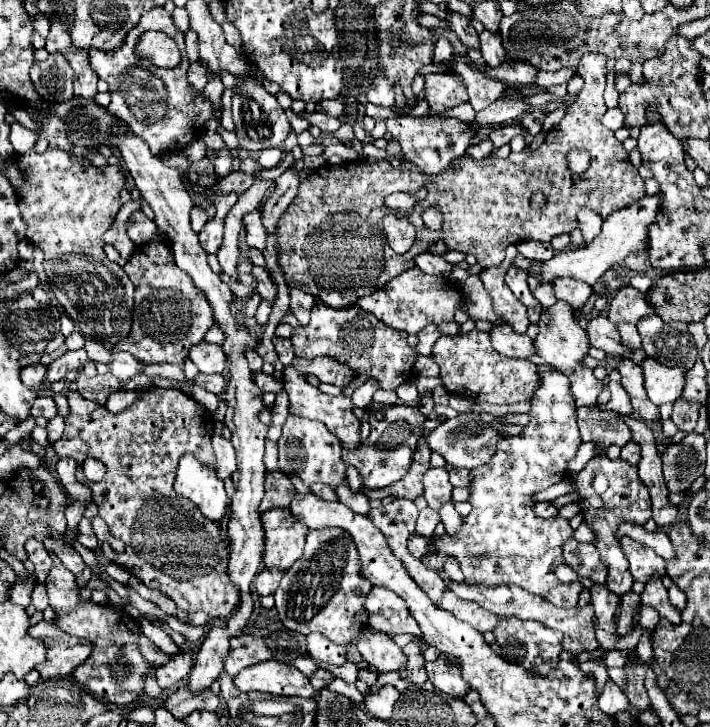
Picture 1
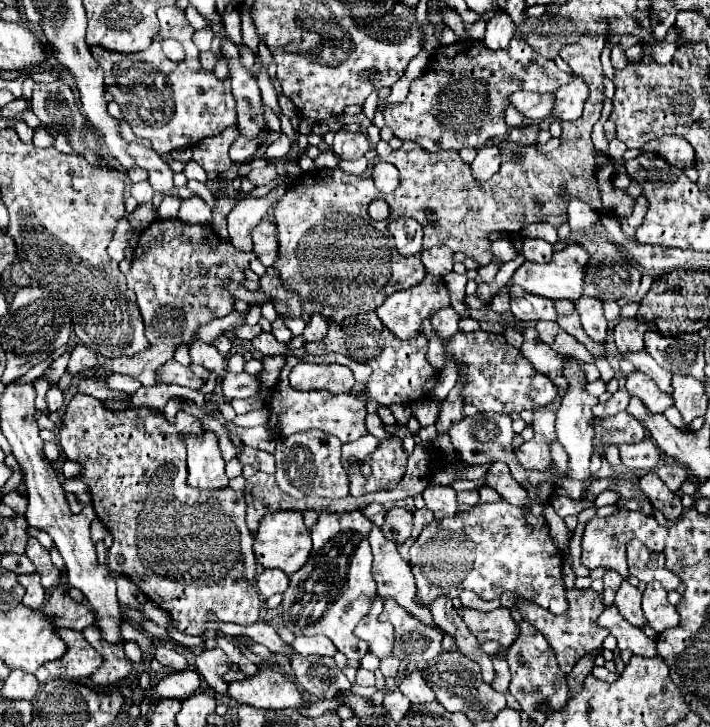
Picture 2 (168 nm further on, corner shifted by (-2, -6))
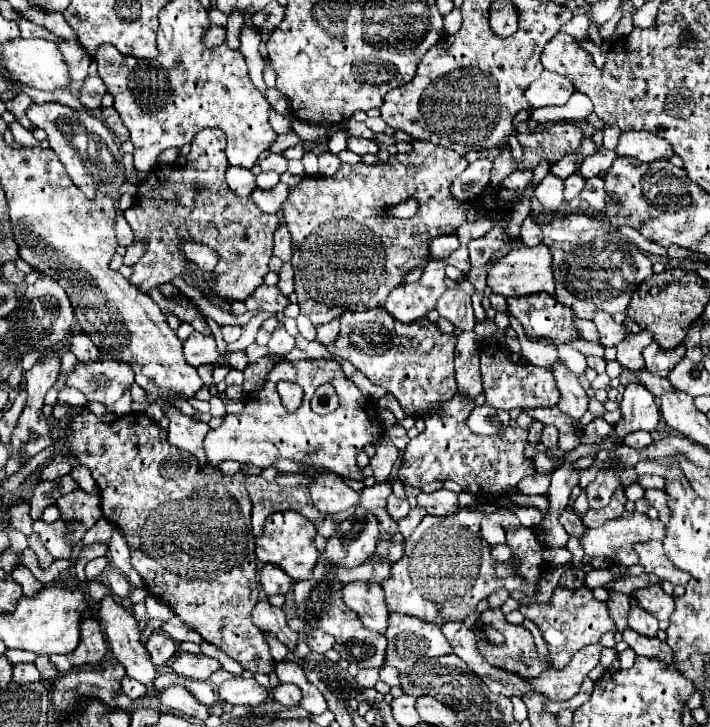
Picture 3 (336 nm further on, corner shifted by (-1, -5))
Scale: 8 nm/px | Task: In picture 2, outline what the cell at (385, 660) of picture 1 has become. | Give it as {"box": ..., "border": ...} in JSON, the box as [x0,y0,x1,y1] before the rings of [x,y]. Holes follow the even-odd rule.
{"box":[355,597,395,659],"border":[[[375,597],[375,599],[371,599],[371,603],[373,603],[371,611],[357,625],[355,635],[359,639],[363,639],[363,641],[369,643],[369,651],[373,655],[377,655],[379,659],[383,659],[383,657],[389,657],[389,653],[393,649],[395,631],[393,631],[391,623],[381,623],[379,621],[379,613],[383,611],[383,599]]]}

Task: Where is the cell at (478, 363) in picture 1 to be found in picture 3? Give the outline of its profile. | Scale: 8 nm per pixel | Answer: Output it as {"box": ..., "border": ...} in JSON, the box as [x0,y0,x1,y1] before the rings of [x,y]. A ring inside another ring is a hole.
{"box":[480,344,558,410],"border":[[[498,344],[482,348],[480,350],[480,374],[484,384],[484,396],[486,404],[496,410],[514,410],[514,408],[546,408],[558,404],[558,388],[554,382],[554,376],[548,368],[534,366],[530,362],[512,362],[510,352],[500,348]]]}

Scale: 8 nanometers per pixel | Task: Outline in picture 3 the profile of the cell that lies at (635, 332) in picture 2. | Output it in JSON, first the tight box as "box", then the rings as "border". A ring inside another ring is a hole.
{"box":[616,330,652,370],"border":[[[642,330],[638,334],[628,334],[616,348],[618,348],[618,362],[624,368],[630,370],[640,370],[644,368],[644,358],[642,350],[652,342],[652,334],[648,330]]]}

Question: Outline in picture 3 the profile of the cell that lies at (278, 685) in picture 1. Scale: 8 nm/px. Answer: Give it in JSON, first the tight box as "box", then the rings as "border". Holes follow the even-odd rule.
{"box":[218,678,270,706],"border":[[[230,678],[218,686],[218,696],[232,706],[236,706],[236,704],[258,706],[270,698],[270,692],[264,686],[260,686],[254,678],[250,678],[250,680]]]}

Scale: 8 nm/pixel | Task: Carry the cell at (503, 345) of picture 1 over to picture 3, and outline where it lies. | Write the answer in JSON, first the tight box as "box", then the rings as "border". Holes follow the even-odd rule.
{"box":[552,362,588,420],"border":[[[554,362],[552,364],[552,374],[556,378],[556,384],[558,384],[558,390],[560,390],[560,402],[558,402],[558,408],[572,416],[574,420],[580,420],[582,414],[588,410],[588,396],[578,380],[576,374],[572,374],[568,370],[568,366],[564,362]]]}

